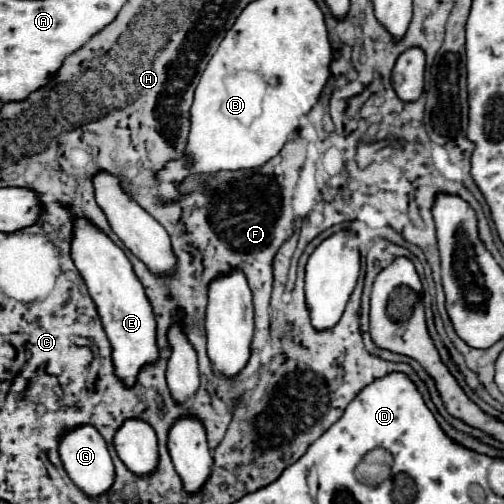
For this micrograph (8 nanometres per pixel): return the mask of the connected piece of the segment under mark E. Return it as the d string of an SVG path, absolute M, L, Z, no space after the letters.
M74 217L74 241L70 241L70 255L96 303L104 331L112 343L116 375L126 385L134 385L140 367L158 359L158 347L154 313L138 277L132 271L132 263L124 251L106 233L102 233L102 229L94 229L94 225L90 225L90 221L82 221L82 217Z

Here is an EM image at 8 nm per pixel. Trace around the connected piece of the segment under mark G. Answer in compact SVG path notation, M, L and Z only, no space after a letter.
M78 425L78 429L66 429L66 433L62 433L62 437L58 439L58 451L70 479L86 495L96 497L114 483L114 465L106 441L102 441L102 435L92 425Z

